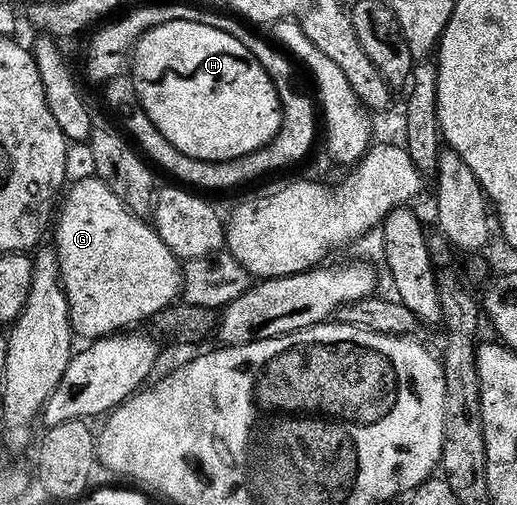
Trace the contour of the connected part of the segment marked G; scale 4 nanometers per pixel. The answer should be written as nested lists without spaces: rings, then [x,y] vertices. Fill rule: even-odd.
[[[98,176],[70,185],[65,197],[56,217],[52,245],[58,254],[58,276],[62,290],[70,304],[70,327],[77,336],[79,333],[82,337],[90,337],[86,339],[113,337],[131,327],[141,326],[138,325],[141,321],[149,322],[179,300],[182,287],[180,262],[162,242],[153,224],[146,222],[145,225],[126,206],[129,204],[117,197]]]

